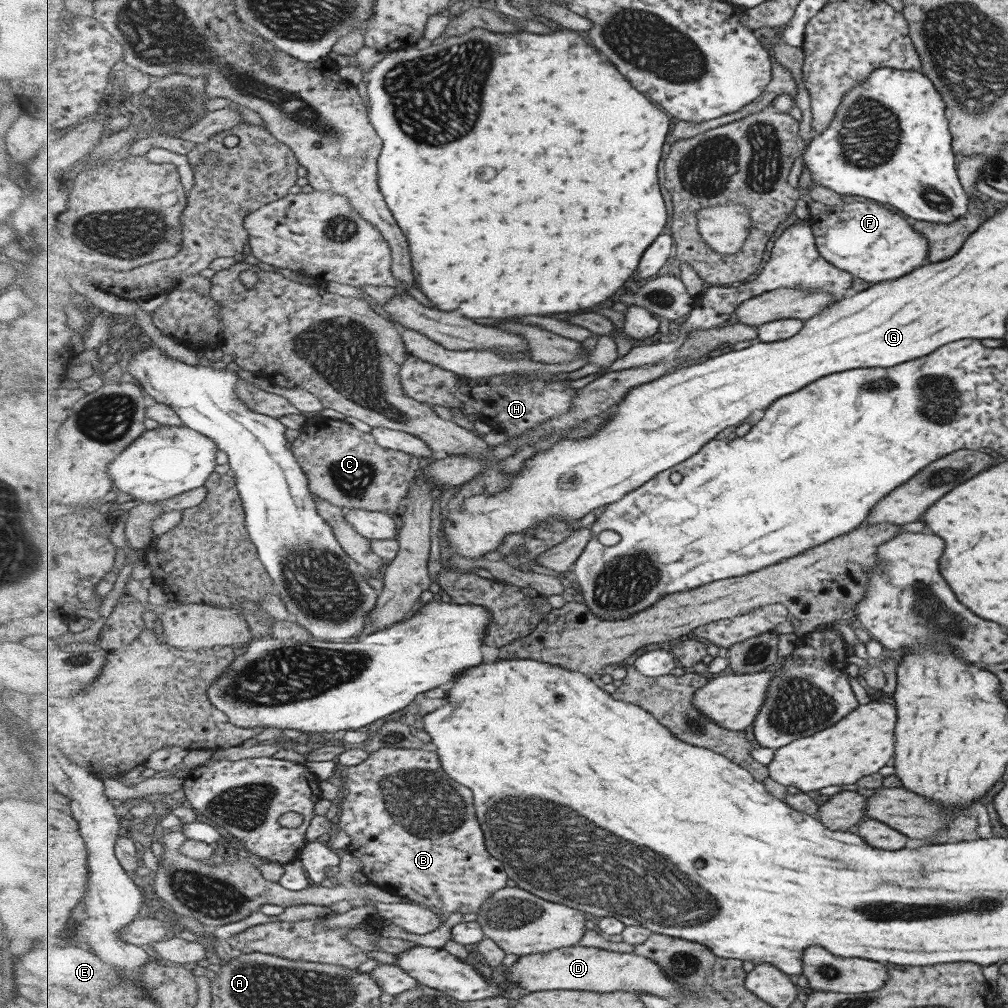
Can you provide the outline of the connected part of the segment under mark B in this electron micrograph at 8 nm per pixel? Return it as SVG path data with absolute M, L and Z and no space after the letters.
M381 748L371 753L369 758L362 764L348 767L346 778L346 787L349 791L339 802L339 814L336 820L340 827L351 835L353 842L349 846L349 851L361 860L361 864L363 864L362 873L369 879L369 882L398 896L412 898L417 903L424 903L427 906L439 908L447 914L450 912L460 912L461 914L481 912L483 904L489 898L493 898L493 894L508 888L510 877L508 876L507 869L497 857L494 857L488 851L484 828L476 816L475 798L472 789L452 780L445 773L439 754L436 751L425 752L425 750L421 749Z

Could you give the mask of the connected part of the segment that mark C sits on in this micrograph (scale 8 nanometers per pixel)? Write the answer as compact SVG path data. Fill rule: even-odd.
M323 416L313 417L305 422L299 436L293 441L292 450L303 472L307 474L309 488L313 495L319 495L342 507L381 511L394 516L398 516L403 508L409 488L422 465L421 460L413 454L381 446L371 432L360 432L343 420Z

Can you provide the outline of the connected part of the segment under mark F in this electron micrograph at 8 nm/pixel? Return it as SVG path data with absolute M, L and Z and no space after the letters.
M808 200L809 223L815 236L817 252L826 261L843 269L851 276L857 276L865 283L873 284L901 279L909 272L927 264L927 239L915 231L901 214L887 209L875 200L829 206Z

